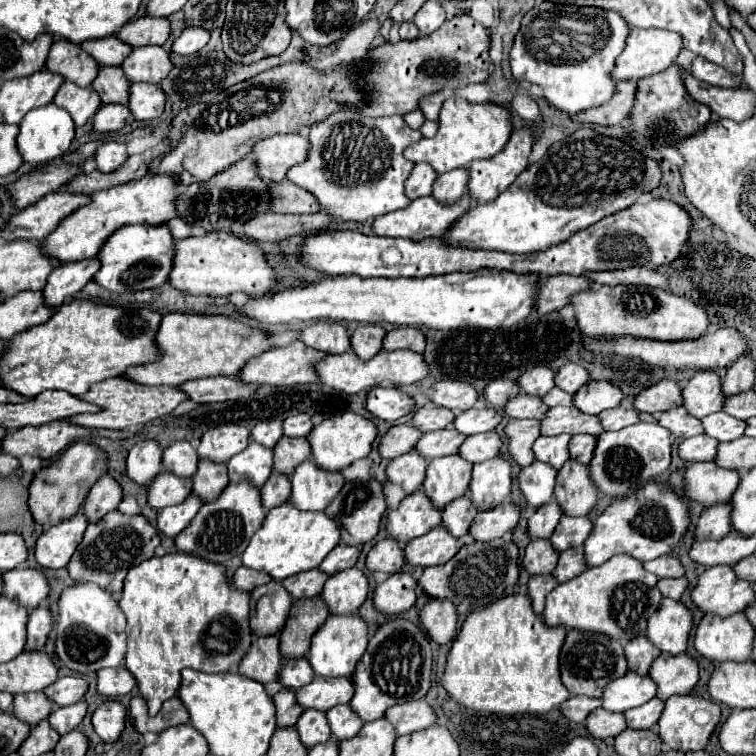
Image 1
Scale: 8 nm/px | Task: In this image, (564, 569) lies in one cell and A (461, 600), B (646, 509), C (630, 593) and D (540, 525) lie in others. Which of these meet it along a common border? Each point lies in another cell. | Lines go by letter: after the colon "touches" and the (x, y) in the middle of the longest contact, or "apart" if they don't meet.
A: apart
B: touches (584, 557)
C: touches (574, 577)
D: apart

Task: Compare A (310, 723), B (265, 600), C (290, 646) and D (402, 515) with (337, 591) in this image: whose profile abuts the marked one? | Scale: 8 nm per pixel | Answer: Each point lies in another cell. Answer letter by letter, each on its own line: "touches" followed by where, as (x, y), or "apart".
A: apart
B: apart
C: touches (325, 604)
D: apart

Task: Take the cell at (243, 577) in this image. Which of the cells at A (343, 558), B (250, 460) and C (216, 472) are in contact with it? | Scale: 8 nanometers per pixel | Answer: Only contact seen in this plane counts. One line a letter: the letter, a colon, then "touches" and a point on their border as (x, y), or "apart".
A: apart
B: apart
C: apart

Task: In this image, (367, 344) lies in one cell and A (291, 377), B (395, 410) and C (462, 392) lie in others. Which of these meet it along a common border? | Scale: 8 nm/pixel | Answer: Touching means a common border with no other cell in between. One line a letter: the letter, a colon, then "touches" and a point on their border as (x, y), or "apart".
A: apart
B: apart
C: apart

